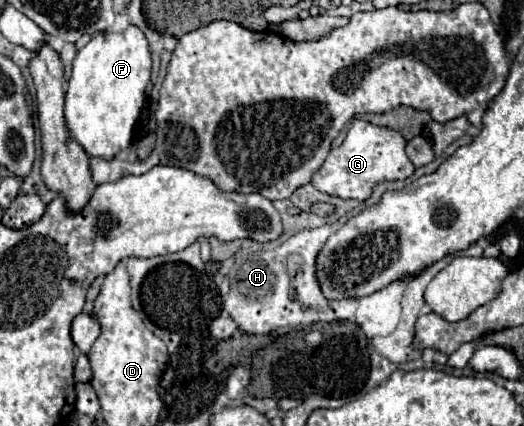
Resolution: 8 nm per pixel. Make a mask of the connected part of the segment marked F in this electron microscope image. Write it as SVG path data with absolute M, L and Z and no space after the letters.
M128 26L124 32L98 32L76 52L64 114L74 140L86 154L114 158L122 148L130 146L134 124L144 108L150 72L150 46L138 26Z

